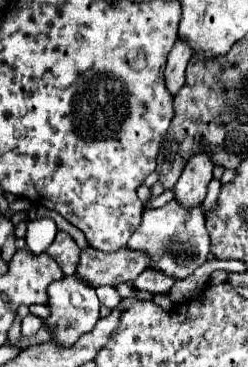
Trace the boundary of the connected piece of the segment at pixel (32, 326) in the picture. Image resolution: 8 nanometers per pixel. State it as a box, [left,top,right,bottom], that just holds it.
[21,314,43,338]

